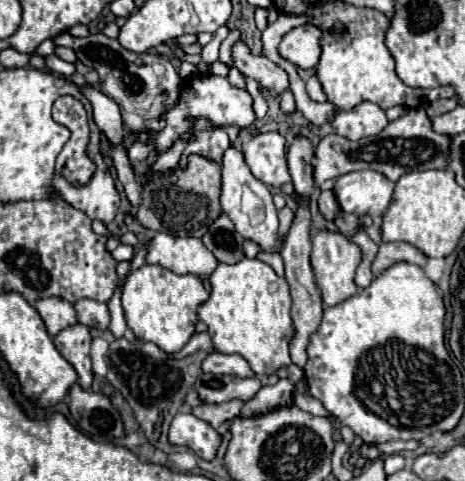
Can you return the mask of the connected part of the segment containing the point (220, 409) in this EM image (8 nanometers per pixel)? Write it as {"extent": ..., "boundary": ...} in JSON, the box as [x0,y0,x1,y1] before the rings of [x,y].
{"extent":[191,401,243,429],"boundary":[[[227,401],[227,403],[219,403],[219,405],[209,405],[209,403],[203,403],[199,407],[193,407],[191,413],[203,421],[207,421],[213,429],[217,429],[221,423],[237,417],[241,413],[241,407],[243,407],[243,401]]]}

